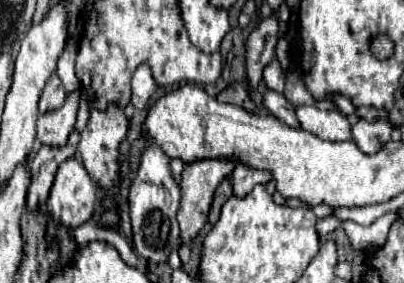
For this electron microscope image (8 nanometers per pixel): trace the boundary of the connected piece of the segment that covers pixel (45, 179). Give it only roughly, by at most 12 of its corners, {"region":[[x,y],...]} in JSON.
{"region":[[79,132],[63,148],[41,146],[29,164],[27,210],[45,204],[59,164],[75,154]]}

